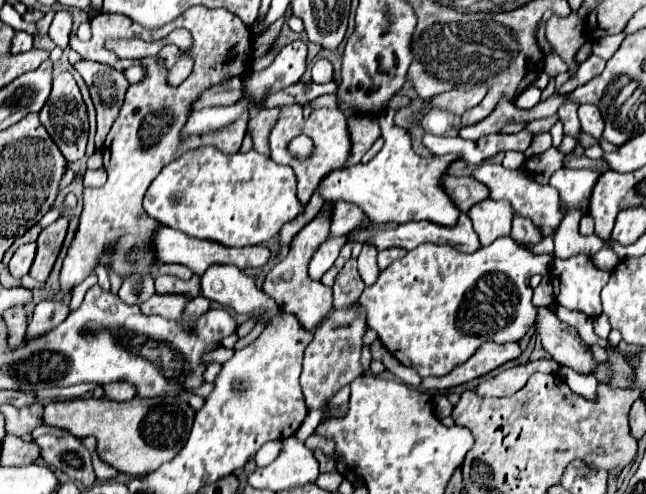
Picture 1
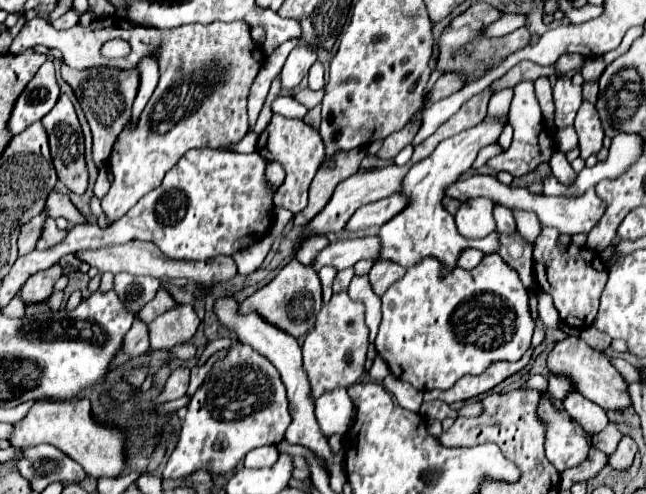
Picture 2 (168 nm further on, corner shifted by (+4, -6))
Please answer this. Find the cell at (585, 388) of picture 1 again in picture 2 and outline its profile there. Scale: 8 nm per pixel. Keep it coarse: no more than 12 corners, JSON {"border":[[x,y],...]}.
{"border":[[580,393],[564,399],[564,409],[588,435],[600,433],[608,417]]}

